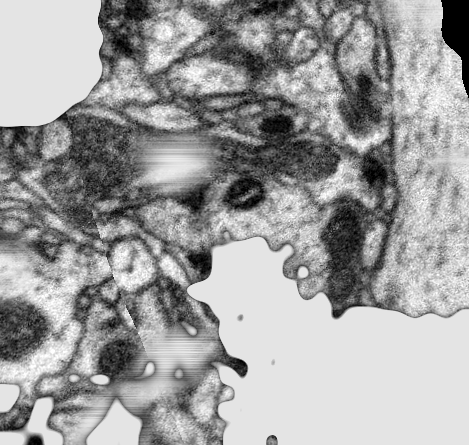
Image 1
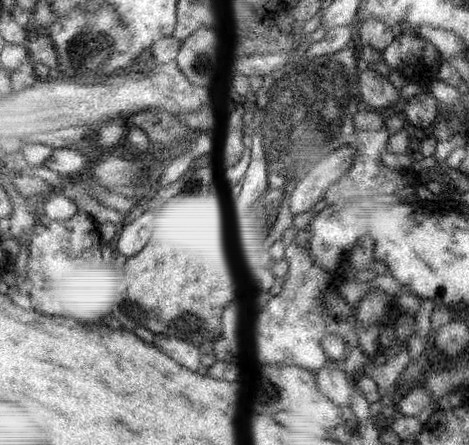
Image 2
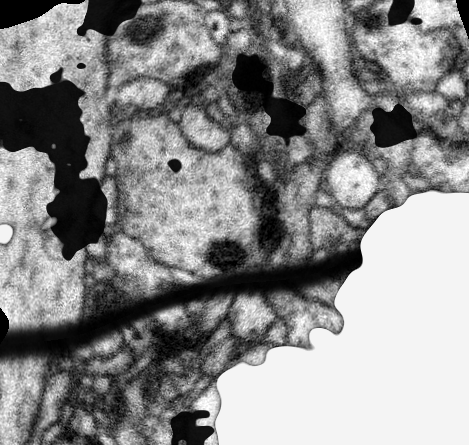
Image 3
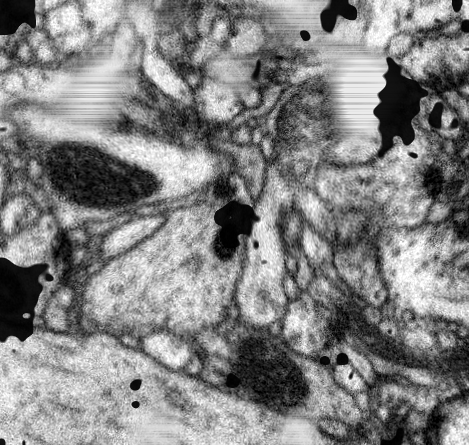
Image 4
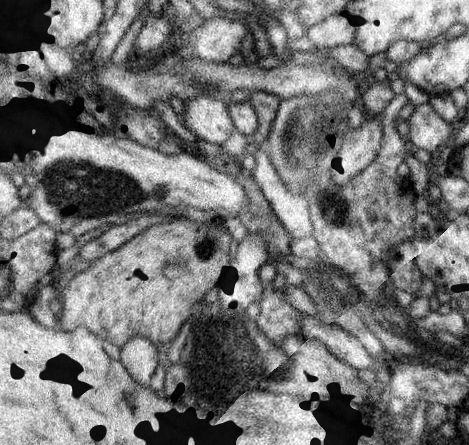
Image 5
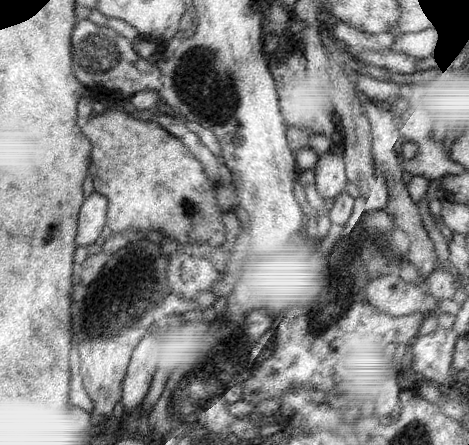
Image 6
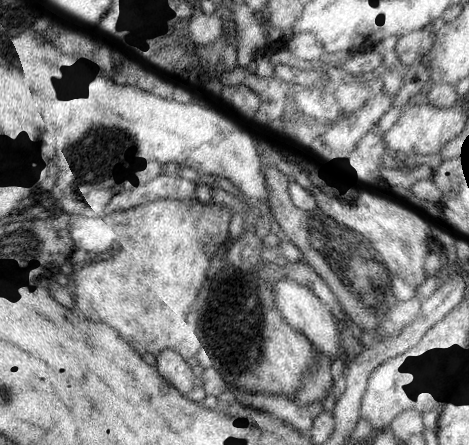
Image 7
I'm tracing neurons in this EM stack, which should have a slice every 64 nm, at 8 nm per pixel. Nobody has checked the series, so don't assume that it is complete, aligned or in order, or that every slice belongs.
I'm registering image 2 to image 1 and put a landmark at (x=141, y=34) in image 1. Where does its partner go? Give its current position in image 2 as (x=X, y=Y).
(x=414, y=203)

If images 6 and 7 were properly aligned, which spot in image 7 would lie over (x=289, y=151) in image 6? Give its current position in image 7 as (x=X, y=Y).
(x=187, y=103)

